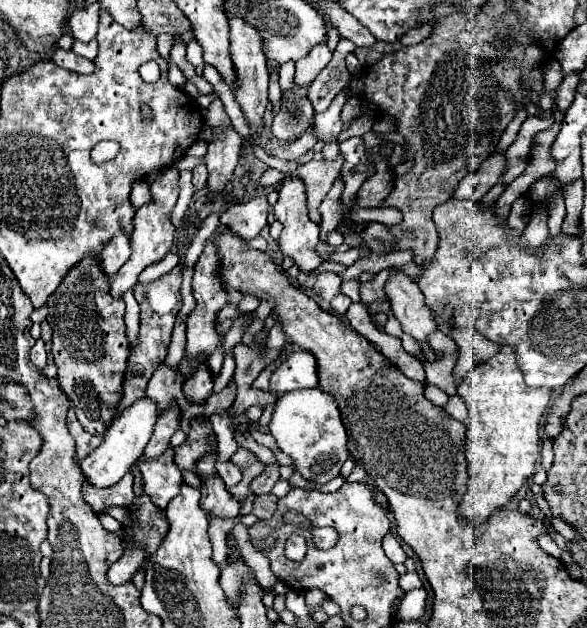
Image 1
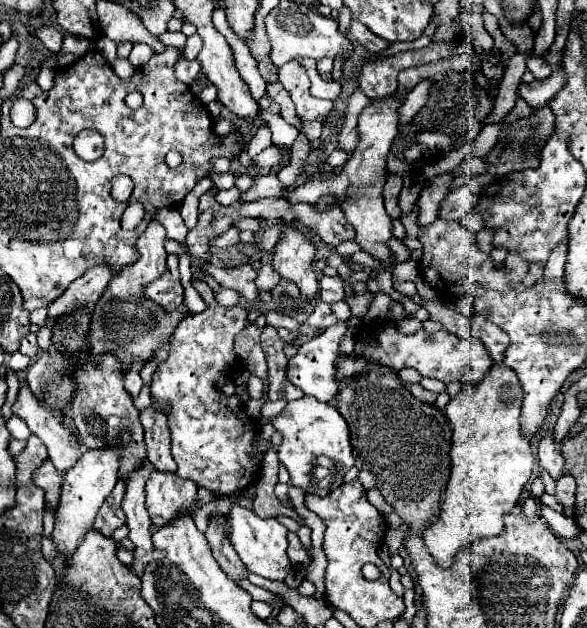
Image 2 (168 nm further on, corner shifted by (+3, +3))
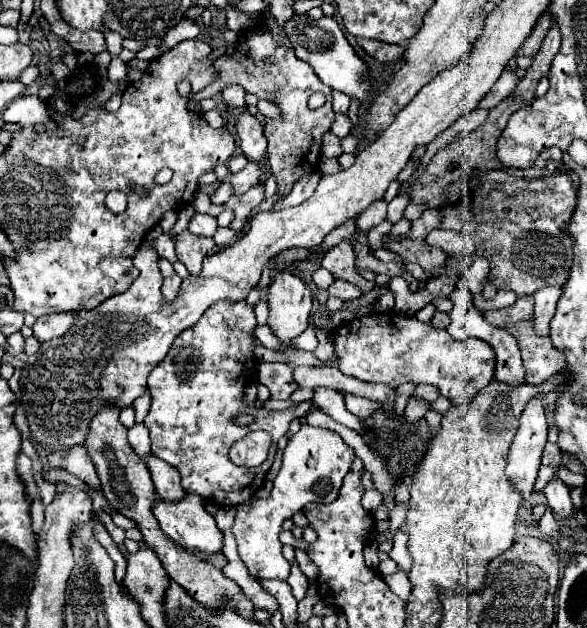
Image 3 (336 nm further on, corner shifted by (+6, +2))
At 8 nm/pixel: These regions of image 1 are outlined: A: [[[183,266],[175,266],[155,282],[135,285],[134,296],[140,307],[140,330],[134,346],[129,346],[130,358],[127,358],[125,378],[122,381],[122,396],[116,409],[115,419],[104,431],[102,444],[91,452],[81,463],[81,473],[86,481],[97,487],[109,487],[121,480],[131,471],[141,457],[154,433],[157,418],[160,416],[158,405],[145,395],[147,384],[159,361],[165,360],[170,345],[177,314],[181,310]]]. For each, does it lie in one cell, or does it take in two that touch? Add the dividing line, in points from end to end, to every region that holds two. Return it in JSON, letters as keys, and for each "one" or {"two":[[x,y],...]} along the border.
{"A":{"two":[[144,394],[130,404],[115,417]]}}

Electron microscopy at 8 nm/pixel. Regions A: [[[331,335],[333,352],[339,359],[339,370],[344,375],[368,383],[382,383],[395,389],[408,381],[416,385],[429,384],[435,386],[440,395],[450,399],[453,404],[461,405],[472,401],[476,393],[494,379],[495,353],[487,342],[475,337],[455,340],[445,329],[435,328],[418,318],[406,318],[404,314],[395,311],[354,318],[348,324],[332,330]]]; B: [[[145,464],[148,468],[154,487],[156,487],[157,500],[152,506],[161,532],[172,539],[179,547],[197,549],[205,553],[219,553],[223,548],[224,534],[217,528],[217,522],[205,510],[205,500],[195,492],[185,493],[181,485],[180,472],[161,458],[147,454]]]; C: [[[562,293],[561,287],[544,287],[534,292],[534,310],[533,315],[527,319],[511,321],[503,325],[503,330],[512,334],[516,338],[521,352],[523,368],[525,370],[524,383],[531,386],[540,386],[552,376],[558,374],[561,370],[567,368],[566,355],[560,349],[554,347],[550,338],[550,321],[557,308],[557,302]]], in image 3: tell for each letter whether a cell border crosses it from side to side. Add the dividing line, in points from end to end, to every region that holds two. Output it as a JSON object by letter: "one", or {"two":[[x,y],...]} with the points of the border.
{"A":"one","B":{"two":[[184,492],[177,500],[157,497]]},"C":{"two":[[533,314],[535,330],[540,335],[548,335]]}}

